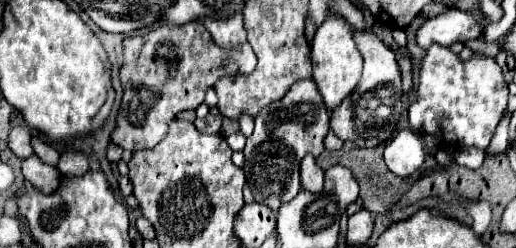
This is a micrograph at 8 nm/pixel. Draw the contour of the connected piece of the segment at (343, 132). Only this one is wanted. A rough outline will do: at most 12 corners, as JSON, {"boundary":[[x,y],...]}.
{"boundary":[[352,30],[364,58],[354,92],[330,114],[342,142],[386,144],[402,114],[396,54]]}

